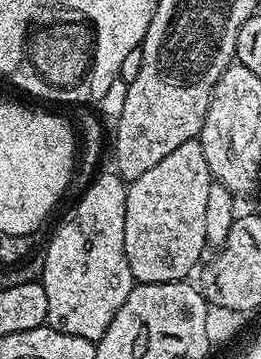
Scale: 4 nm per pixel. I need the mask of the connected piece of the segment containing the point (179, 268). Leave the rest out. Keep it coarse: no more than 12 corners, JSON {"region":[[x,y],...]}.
{"region":[[191,139],[127,184],[136,283],[189,278],[212,182]]}

